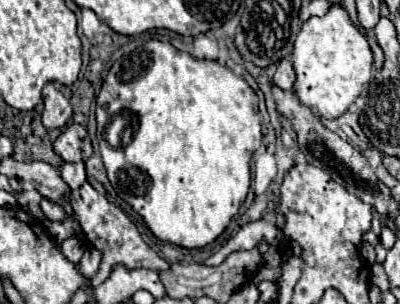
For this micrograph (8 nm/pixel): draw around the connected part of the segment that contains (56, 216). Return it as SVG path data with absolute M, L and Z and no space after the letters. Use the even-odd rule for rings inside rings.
M42 200L40 206L42 206L44 216L46 216L48 220L52 220L52 222L62 222L62 220L68 218L68 214L64 212L64 208L58 206L58 204L52 204L52 202L48 202L48 200Z

